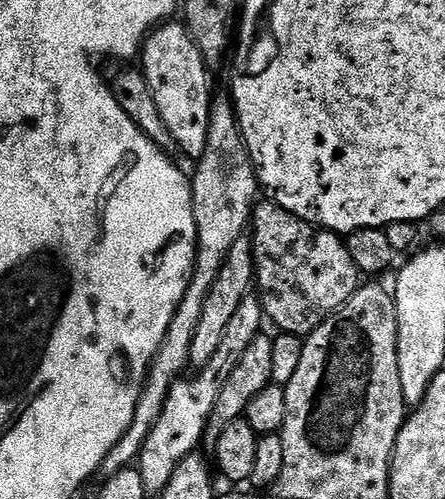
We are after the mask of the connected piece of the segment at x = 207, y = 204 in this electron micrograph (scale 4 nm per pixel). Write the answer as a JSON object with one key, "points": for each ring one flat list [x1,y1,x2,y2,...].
{"points":[[220,98,212,101,212,117,208,120,208,137,206,138,206,150,202,158,195,165,196,173,191,173,190,183,192,185,192,209,194,210,194,222,196,223,196,267,192,269,192,277,188,279,188,289,166,330,166,338,160,343,160,348,156,352,156,357,152,359,152,364,148,368,148,374,144,377,144,386,140,389,140,397,136,399,136,409,134,418,126,430,126,434,110,450,110,454,104,460,102,468,105,473,111,474,129,467,139,457,141,450,144,449,146,438,158,422,162,414,162,406,170,394,170,390,176,385,177,380,185,375,184,368,189,367,190,342,194,342,194,330,198,330,198,322,202,318,202,306,210,294,216,280,221,279,224,263,228,260,228,255,232,252,232,247,240,240,240,235,245,235,252,218,252,209,257,203,258,181,256,179,256,168,252,164,252,159,248,153,248,147,244,141,244,135,240,129,240,119,236,117,236,105,231,99]]}

